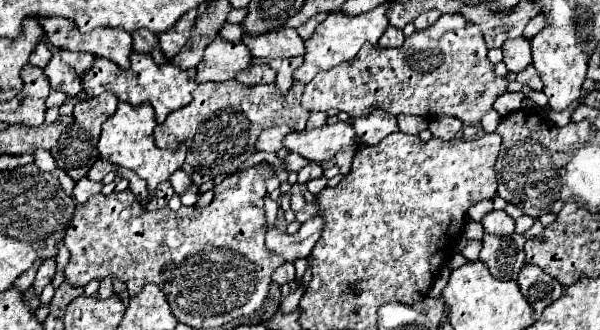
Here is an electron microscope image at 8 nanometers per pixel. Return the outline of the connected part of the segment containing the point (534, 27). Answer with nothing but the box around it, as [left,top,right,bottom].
[524,16,548,40]

